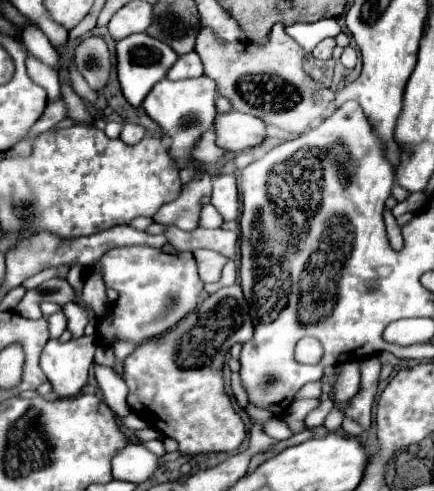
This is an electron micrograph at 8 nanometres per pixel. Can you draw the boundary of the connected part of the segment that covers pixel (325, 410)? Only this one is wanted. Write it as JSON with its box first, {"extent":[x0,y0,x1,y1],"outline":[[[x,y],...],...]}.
{"extent":[304,400,330,428],"outline":[[[324,400],[316,410],[312,410],[312,412],[304,418],[304,426],[306,426],[306,428],[322,426],[328,414],[330,414],[330,400]]]}

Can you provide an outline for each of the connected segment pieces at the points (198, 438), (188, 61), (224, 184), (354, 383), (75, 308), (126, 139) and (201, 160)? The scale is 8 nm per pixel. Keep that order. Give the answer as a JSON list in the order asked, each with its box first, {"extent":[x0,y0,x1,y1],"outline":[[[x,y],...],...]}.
[{"extent":[122,284,254,454],"outline":[[[238,284],[220,288],[202,300],[184,320],[158,338],[140,344],[122,364],[122,380],[128,384],[128,406],[150,428],[178,442],[180,454],[232,452],[244,436],[244,424],[224,392],[222,366],[226,352],[236,342],[248,342],[254,324]]]},{"extent":[168,52,204,80],"outline":[[[190,52],[190,54],[184,54],[178,58],[178,62],[170,68],[168,78],[170,80],[184,80],[184,78],[198,78],[202,74],[204,74],[204,68],[202,68],[200,56],[196,52]]]},{"extent":[212,174,240,222],"outline":[[[222,174],[212,182],[212,206],[222,214],[226,222],[236,220],[240,212],[238,180],[234,174]]]},{"extent":[334,362,360,400],"outline":[[[358,362],[342,364],[342,372],[338,374],[338,380],[336,380],[336,386],[334,386],[336,400],[350,400],[352,396],[358,394],[358,390],[360,390]]]},{"extent":[64,304,88,338],"outline":[[[66,304],[64,305],[64,314],[68,318],[68,330],[72,332],[72,338],[80,338],[88,324],[86,312],[78,304]]]},{"extent":[120,124,144,146],"outline":[[[126,124],[124,130],[122,130],[122,134],[120,134],[120,138],[122,138],[124,144],[130,144],[130,146],[138,144],[144,138],[144,128],[136,126],[136,124]]]},{"extent":[194,131,224,166],"outline":[[[214,131],[205,132],[204,138],[200,138],[200,142],[194,148],[194,160],[202,166],[210,166],[210,164],[216,164],[222,156],[224,156],[224,150],[220,146],[216,146]]]}]

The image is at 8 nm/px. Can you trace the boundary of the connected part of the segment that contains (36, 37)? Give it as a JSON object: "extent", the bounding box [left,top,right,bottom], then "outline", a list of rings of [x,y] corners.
{"extent":[22,24,58,70],"outline":[[[28,24],[28,26],[24,28],[24,32],[22,32],[22,38],[24,38],[26,48],[28,48],[36,58],[40,58],[42,62],[46,62],[46,64],[50,64],[52,68],[58,70],[58,54],[56,54],[56,50],[52,48],[52,44],[48,42],[48,38],[44,36],[44,32],[38,30],[38,26]]]}

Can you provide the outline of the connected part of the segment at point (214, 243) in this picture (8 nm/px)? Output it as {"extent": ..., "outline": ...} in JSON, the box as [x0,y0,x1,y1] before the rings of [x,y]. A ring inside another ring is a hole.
{"extent":[166,226,238,258],"outline":[[[176,226],[166,228],[166,238],[176,250],[188,250],[194,252],[198,248],[208,248],[214,252],[224,254],[226,258],[232,258],[236,252],[236,242],[238,242],[238,232],[232,230],[204,230],[196,228],[192,232],[184,232]]]}

